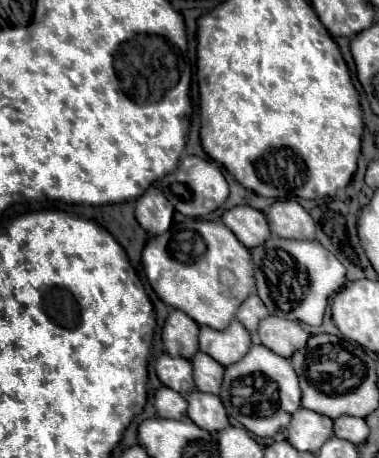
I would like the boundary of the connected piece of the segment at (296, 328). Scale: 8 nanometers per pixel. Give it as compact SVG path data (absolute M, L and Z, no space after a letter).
M275 315L265 317L259 323L259 337L261 343L281 357L291 357L295 351L307 345L309 333L297 321L279 319Z

